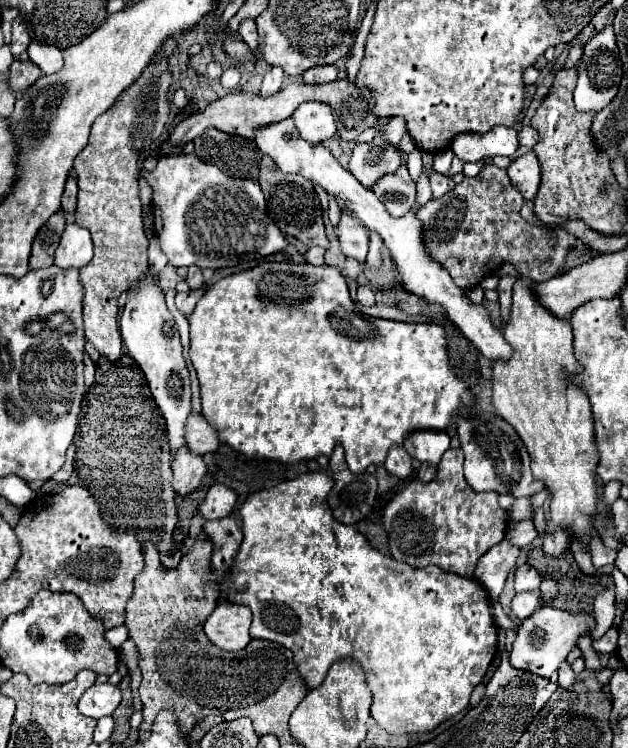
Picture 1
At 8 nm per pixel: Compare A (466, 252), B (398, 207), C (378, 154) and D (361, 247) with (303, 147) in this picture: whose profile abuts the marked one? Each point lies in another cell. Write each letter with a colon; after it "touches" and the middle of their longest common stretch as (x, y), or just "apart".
A: touches (428, 249)
B: touches (387, 209)
C: touches (357, 179)
D: touches (357, 218)

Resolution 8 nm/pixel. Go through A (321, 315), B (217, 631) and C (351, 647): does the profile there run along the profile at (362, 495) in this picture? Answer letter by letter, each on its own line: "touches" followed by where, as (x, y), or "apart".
A: touches (346, 459)
B: apart
C: touches (329, 505)

